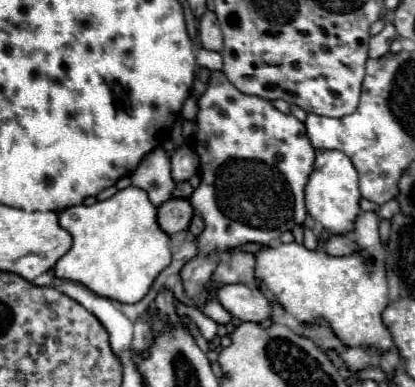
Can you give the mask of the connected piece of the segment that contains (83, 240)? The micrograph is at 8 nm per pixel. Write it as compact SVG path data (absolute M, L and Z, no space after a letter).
M129 186L109 200L65 208L59 224L73 236L73 246L55 264L55 276L83 284L97 296L135 304L171 262L169 236L159 228L157 208L141 188Z

